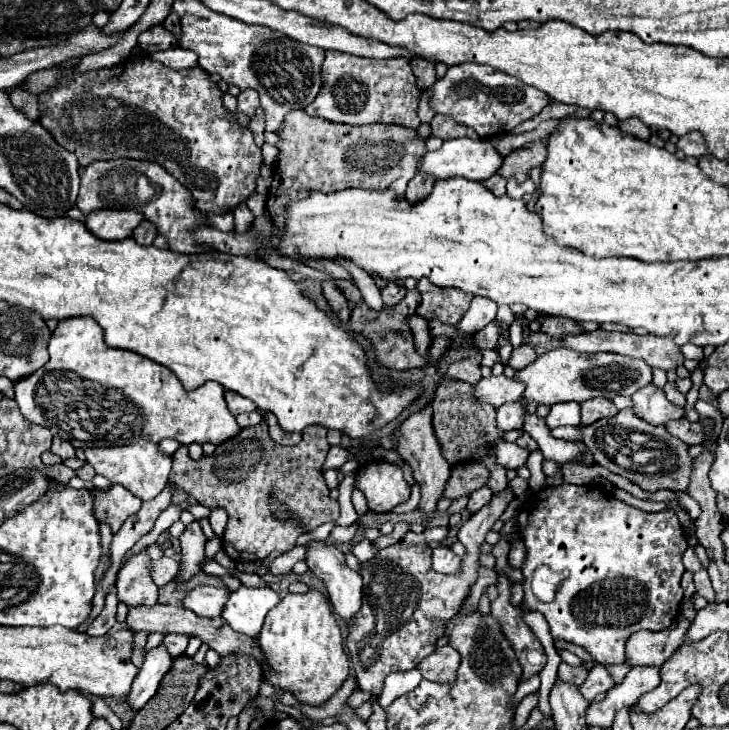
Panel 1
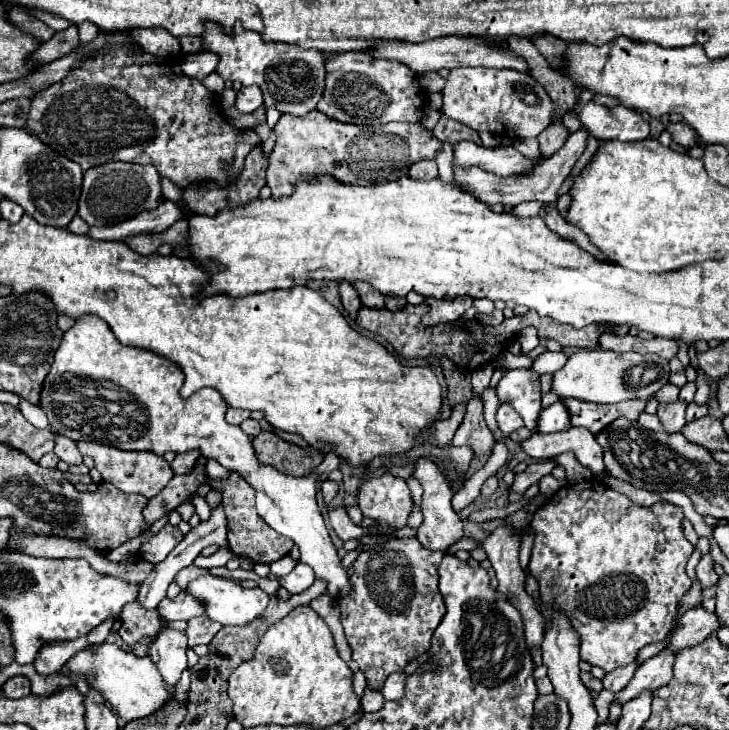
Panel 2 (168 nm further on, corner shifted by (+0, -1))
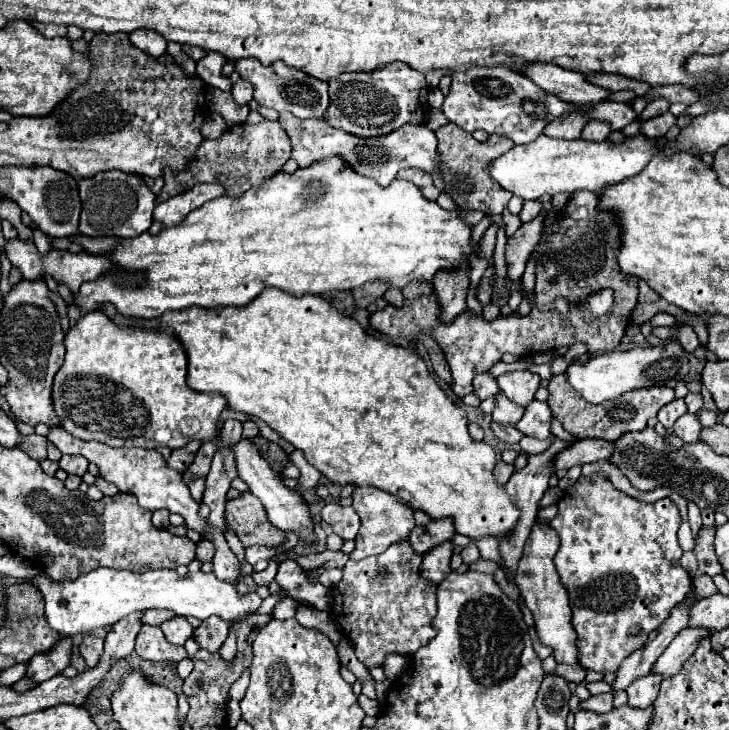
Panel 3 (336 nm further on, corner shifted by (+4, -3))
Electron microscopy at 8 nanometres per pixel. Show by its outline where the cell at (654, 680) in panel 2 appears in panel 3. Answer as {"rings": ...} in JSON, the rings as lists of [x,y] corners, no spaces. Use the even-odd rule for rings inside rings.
{"rings":[[[684,628],[678,632],[678,636],[670,642],[670,646],[662,652],[662,656],[654,662],[652,674],[660,674],[664,678],[670,678],[680,672],[686,658],[692,656],[694,648],[698,646],[698,640],[702,636],[708,636],[704,628]]]}

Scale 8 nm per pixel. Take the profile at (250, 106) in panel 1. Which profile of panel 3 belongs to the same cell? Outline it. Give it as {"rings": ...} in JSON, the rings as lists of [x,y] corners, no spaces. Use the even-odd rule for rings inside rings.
{"rings":[[[238,80],[238,82],[232,86],[232,96],[234,96],[234,102],[236,102],[236,104],[240,104],[240,106],[250,104],[252,94],[254,94],[252,84],[250,84],[250,82],[246,82],[246,80]]]}

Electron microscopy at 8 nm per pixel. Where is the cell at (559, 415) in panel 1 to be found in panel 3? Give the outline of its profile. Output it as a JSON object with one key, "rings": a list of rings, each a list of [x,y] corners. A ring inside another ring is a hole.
{"rings":[[[534,400],[522,420],[518,422],[518,430],[526,436],[532,436],[532,438],[550,438],[552,436],[552,412],[550,412],[550,406],[546,402],[538,402]]]}

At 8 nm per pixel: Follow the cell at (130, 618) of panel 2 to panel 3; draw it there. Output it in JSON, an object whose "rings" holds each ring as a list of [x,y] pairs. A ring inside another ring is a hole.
{"rings":[[[142,626],[136,636],[136,654],[146,660],[162,660],[162,662],[180,662],[188,654],[184,646],[180,650],[170,650],[172,646],[166,642],[162,630],[158,626]]]}

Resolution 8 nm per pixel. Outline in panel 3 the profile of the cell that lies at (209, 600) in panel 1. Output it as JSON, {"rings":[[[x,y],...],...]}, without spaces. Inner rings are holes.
{"rings":[[[152,608],[152,610],[146,610],[144,612],[144,624],[152,624],[152,626],[160,626],[162,622],[166,622],[166,620],[172,620],[176,614],[174,612],[170,612],[170,610],[156,610],[156,608]]]}

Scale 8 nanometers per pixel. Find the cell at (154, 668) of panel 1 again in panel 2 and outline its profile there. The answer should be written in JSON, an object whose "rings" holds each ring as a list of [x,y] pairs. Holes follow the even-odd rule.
{"rings":[[[164,628],[148,648],[148,656],[152,658],[166,686],[170,688],[180,680],[186,668],[186,650],[188,650],[186,634],[170,628]]]}

